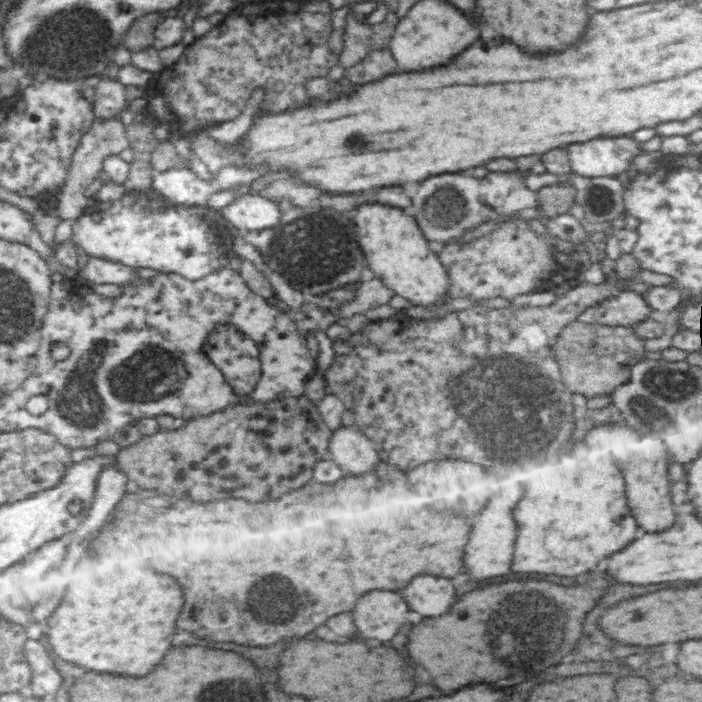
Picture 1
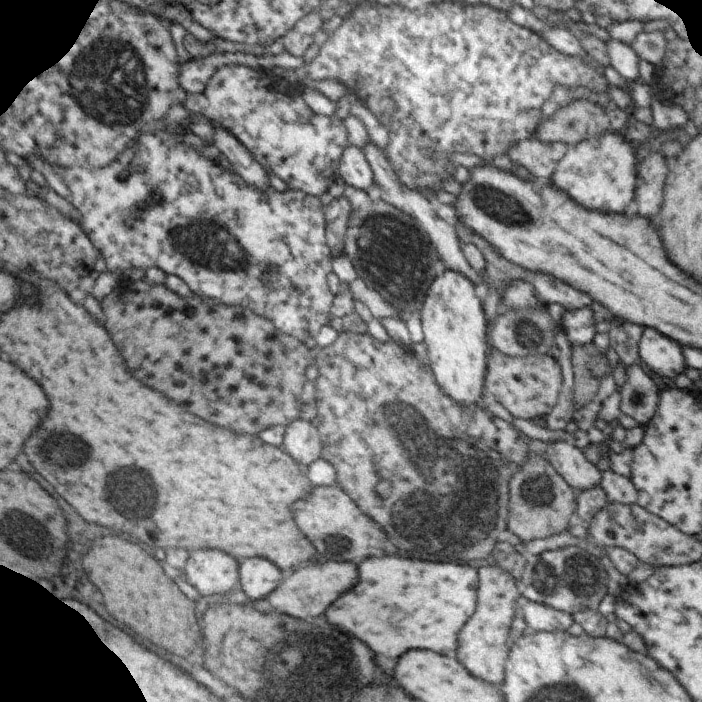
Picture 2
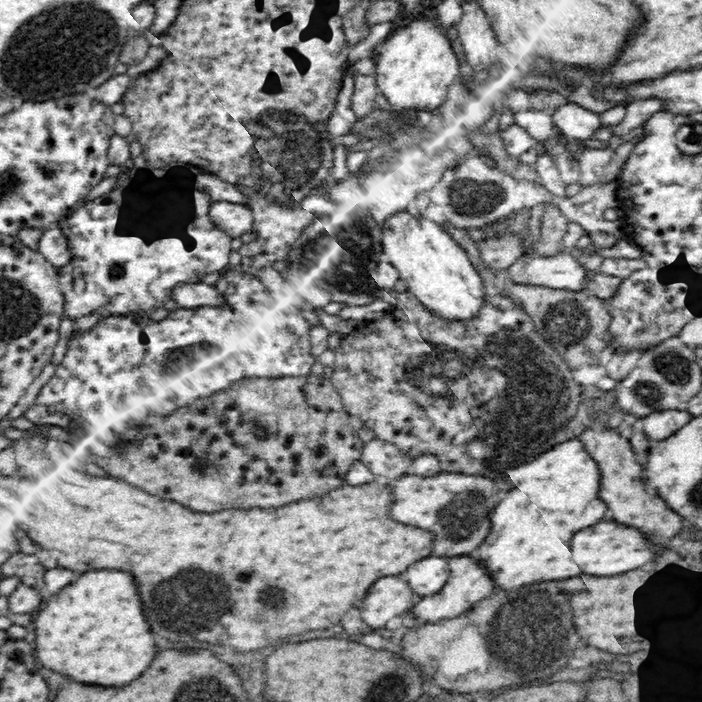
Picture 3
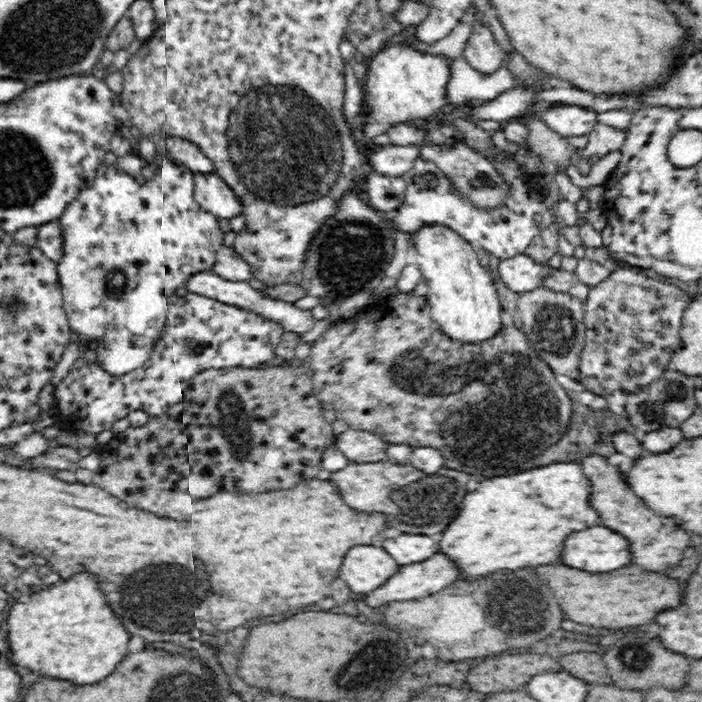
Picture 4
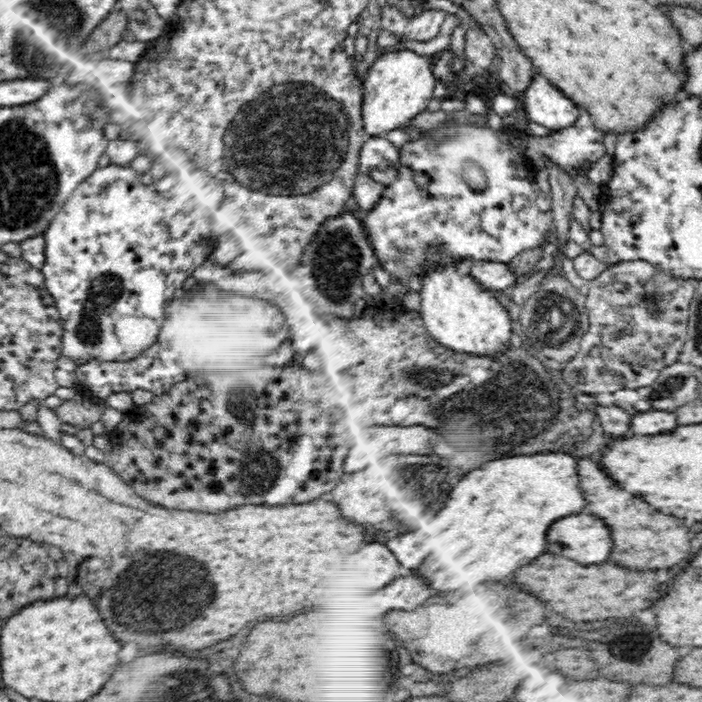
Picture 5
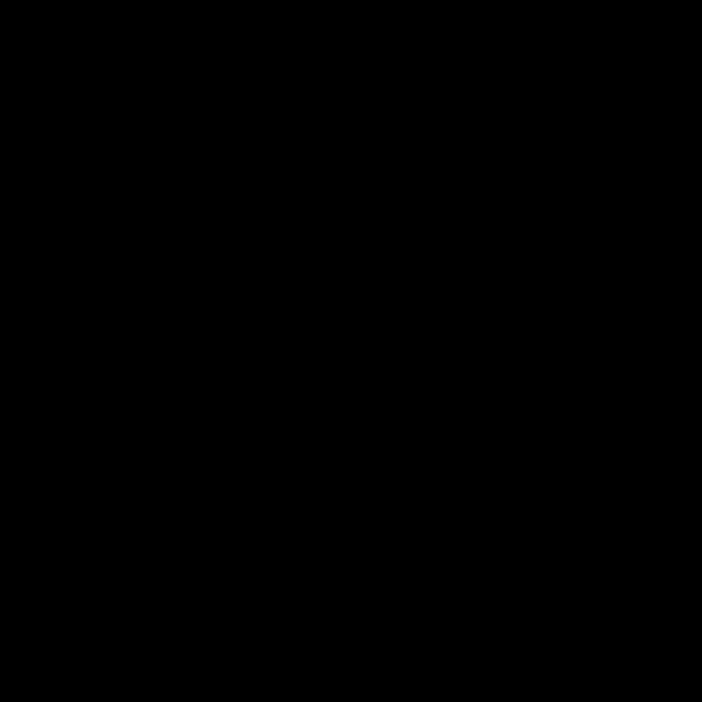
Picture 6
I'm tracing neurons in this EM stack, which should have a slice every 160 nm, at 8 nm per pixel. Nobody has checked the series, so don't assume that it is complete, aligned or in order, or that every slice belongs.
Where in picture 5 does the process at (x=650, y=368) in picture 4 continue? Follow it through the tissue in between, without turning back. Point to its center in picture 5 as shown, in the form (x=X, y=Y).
(x=636, y=314)

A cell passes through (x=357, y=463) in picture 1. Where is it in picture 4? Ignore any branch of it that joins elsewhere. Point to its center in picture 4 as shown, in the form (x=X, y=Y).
(x=360, y=446)

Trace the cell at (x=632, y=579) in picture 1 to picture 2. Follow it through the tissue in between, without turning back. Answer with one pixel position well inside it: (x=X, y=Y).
(x=442, y=683)

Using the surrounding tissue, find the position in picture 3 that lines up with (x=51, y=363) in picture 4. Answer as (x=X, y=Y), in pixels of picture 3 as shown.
(x=48, y=354)

